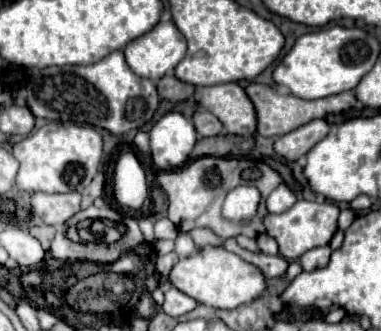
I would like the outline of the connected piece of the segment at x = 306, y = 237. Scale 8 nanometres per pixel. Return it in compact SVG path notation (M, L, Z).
M298 200L290 210L282 212L282 214L268 214L264 218L264 226L266 232L276 238L278 246L280 246L280 256L286 260L298 260L304 252L316 248L316 246L326 246L336 228L338 228L338 214L340 210L330 204L330 202L310 202L310 200Z

